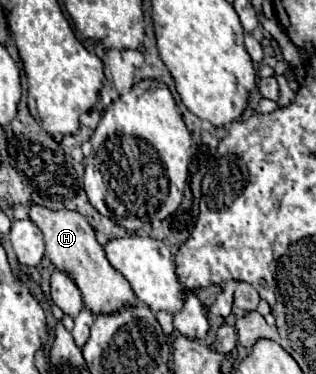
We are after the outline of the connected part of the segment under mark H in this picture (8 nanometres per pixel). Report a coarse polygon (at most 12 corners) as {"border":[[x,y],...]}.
{"border":[[36,203],[52,265],[70,273],[92,313],[136,303],[76,211]]}

